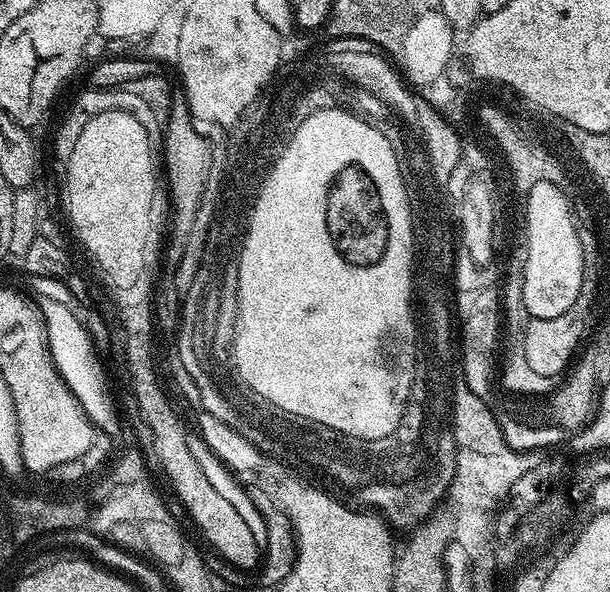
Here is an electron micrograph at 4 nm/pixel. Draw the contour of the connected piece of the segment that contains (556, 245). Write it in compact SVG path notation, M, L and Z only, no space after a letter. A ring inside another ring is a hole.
M537 181L524 196L525 221L528 223L528 259L523 282L523 306L528 315L535 319L558 318L575 306L581 288L584 287L584 247L581 244L579 225L574 217L569 197L564 188L551 181Z

